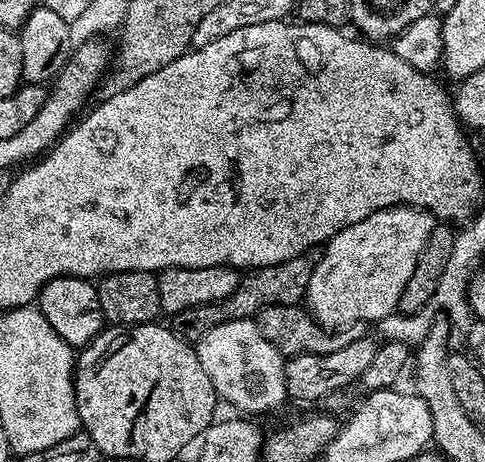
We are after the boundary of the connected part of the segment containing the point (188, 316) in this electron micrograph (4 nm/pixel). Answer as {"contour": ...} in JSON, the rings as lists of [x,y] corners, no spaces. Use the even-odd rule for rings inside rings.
{"contour":[[[302,255],[293,259],[287,259],[283,263],[270,264],[262,269],[246,272],[241,278],[239,287],[227,299],[212,301],[206,305],[187,307],[183,311],[172,314],[171,328],[177,336],[190,343],[201,340],[211,327],[219,327],[219,323],[231,323],[232,321],[248,321],[256,318],[262,309],[275,307],[276,305],[301,305],[305,300],[307,283],[311,283],[311,271],[314,267],[312,260]]]}

